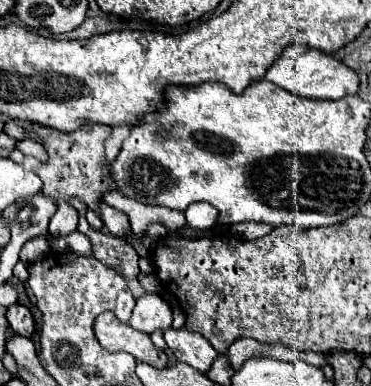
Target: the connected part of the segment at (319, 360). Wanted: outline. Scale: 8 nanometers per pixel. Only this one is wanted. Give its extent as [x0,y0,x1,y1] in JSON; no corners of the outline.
[299,352,327,368]

